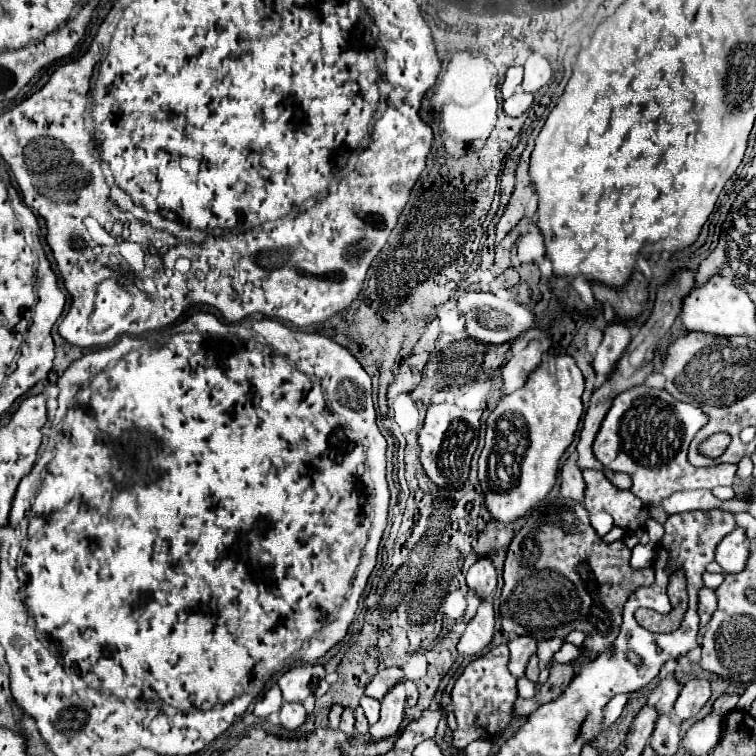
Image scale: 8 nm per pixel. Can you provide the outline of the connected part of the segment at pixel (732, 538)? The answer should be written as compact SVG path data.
M737 527L717 545L715 561L723 567L725 573L739 573L741 569L745 569L747 559L749 559L749 547L745 529Z

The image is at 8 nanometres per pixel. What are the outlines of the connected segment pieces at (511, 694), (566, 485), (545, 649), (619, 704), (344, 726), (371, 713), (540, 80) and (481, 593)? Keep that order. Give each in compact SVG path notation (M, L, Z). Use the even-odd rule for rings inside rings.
M507 645L493 647L483 657L471 661L455 681L451 689L451 701L455 705L453 713L459 725L457 731L453 731L455 749L467 747L475 739L491 739L495 735L501 735L509 727L513 701L517 699L517 689L515 689L515 677L507 669L507 661L509 661ZM477 729L487 729L487 735L481 737Z
M567 459L567 463L561 469L561 495L577 503L581 503L585 497L585 481L581 469L573 459Z
M553 637L553 639L547 639L547 641L539 643L537 657L539 657L539 665L541 665L541 669L545 667L545 663L547 663L549 659L553 659L553 655L561 649L561 645L563 645L563 639L559 639L559 637Z
M617 695L617 697L613 697L611 701L609 701L609 705L607 705L607 709L605 709L605 719L603 719L603 727L609 727L619 715L621 715L621 711L623 711L623 707L625 707L625 703L627 703L627 695Z
M347 707L345 711L343 711L343 715L341 715L341 725L339 725L339 729L351 739L353 735L355 735L355 717L353 717L353 711Z
M363 697L361 707L365 711L365 717L369 719L369 725L373 725L379 719L379 701L371 699L371 697Z
M533 53L527 63L525 63L525 77L523 77L523 91L525 93L535 93L539 91L543 85L547 85L547 81L551 79L551 65L545 57Z
M481 559L477 561L469 573L467 573L467 587L483 601L487 599L497 585L497 575L495 575L495 567L491 563L491 559Z

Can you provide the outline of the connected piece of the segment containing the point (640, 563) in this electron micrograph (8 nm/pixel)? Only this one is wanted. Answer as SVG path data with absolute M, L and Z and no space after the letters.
M648 543L638 544L632 549L630 565L633 569L650 567L653 565L656 555L656 545Z

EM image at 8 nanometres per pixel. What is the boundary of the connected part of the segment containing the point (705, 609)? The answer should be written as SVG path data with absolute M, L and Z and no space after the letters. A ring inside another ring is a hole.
M701 589L699 591L699 619L701 619L701 625L707 625L709 623L709 617L713 615L713 609L717 609L717 597L715 597L715 591L713 589Z

